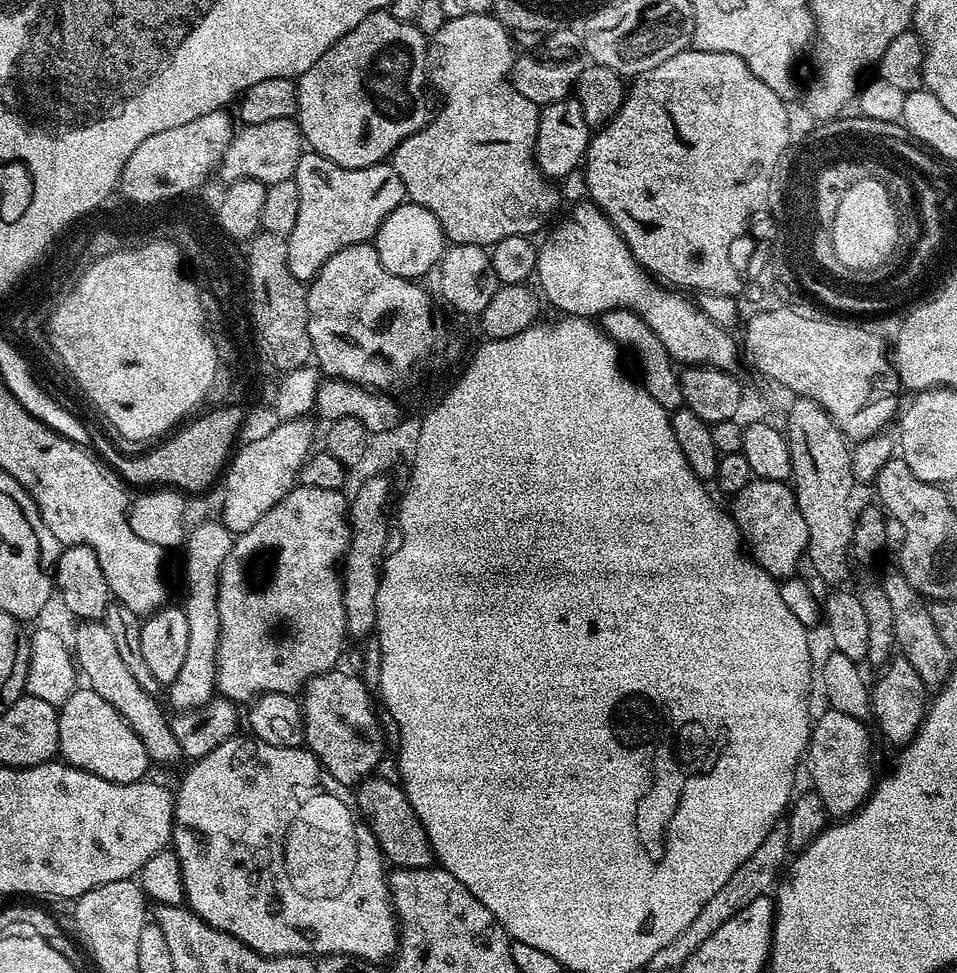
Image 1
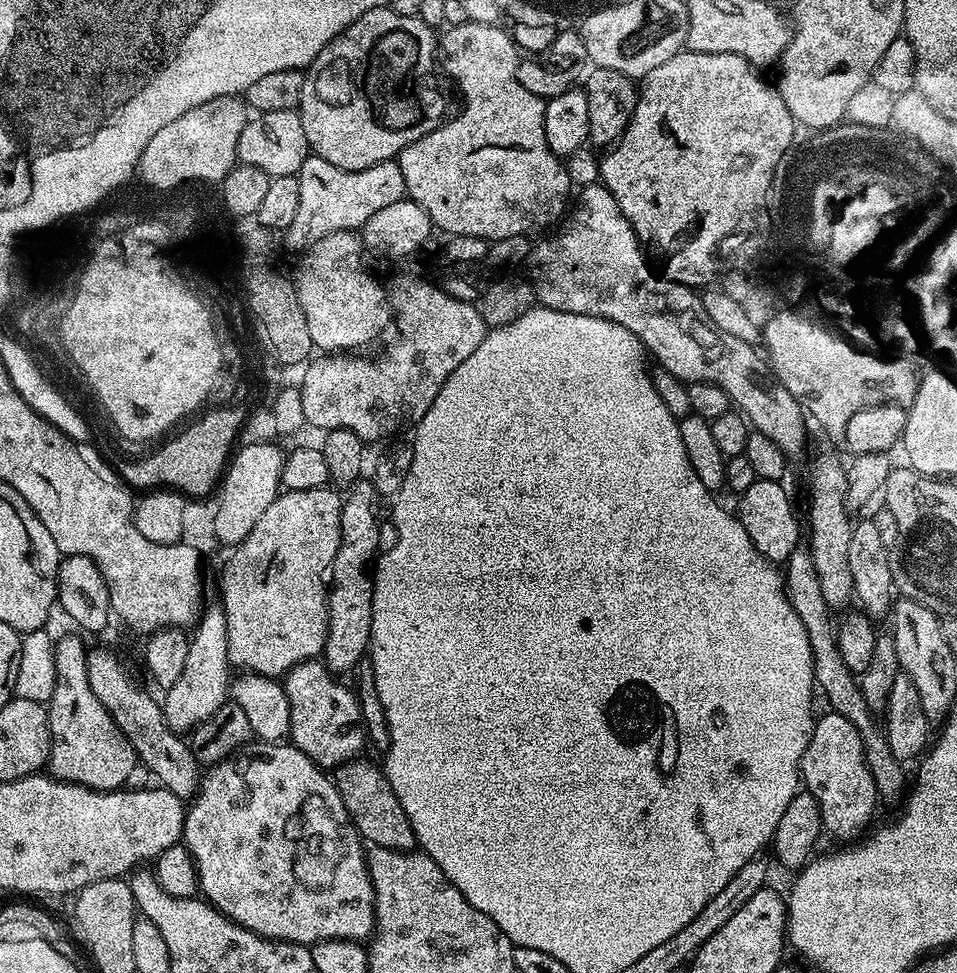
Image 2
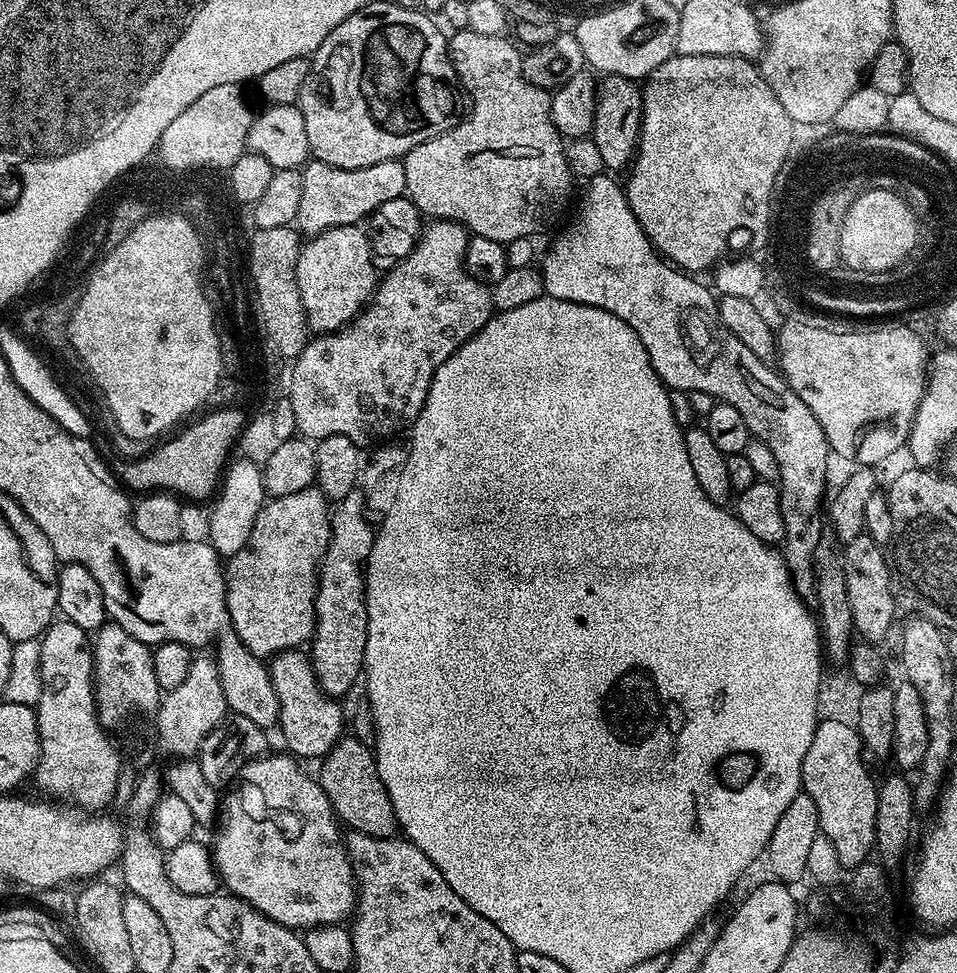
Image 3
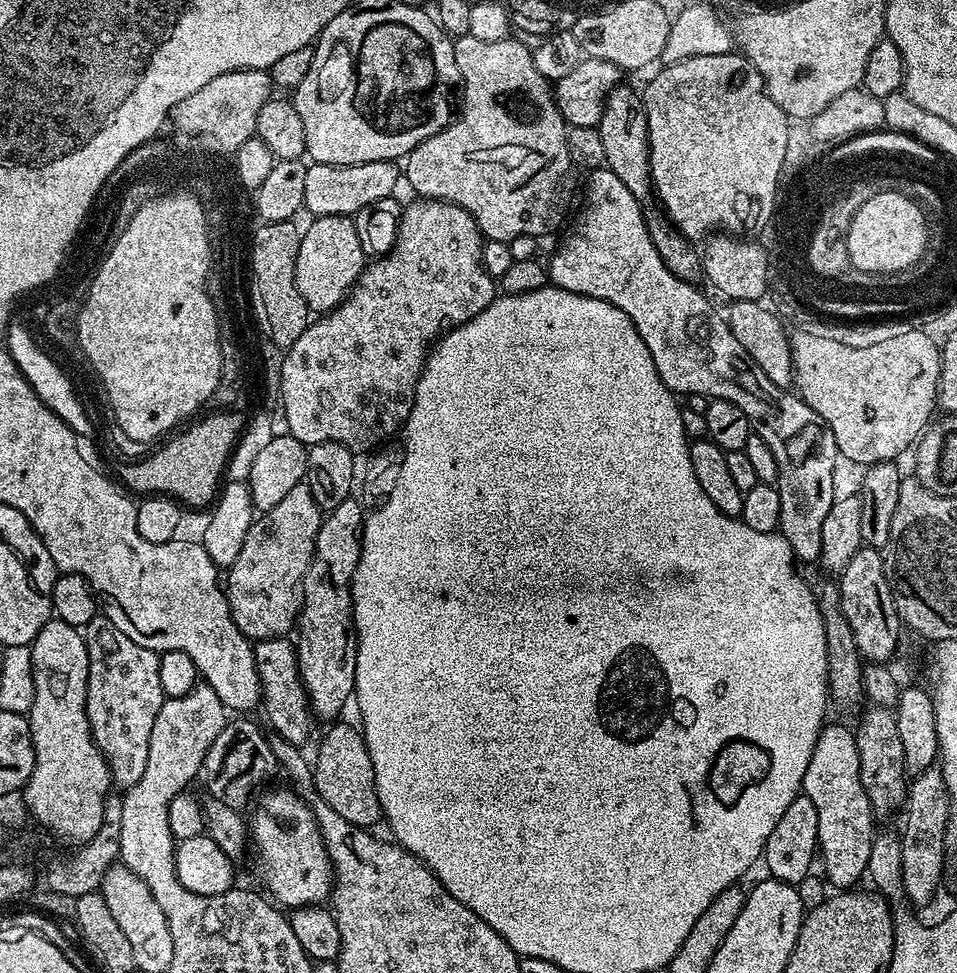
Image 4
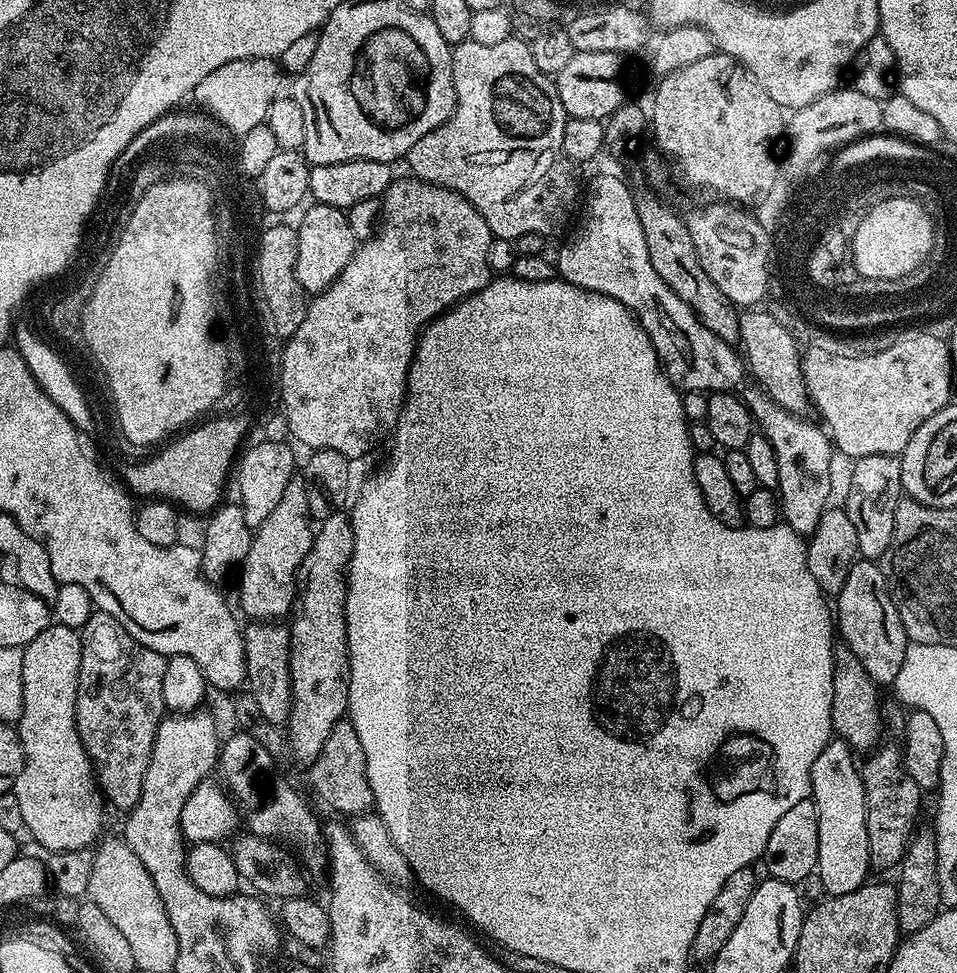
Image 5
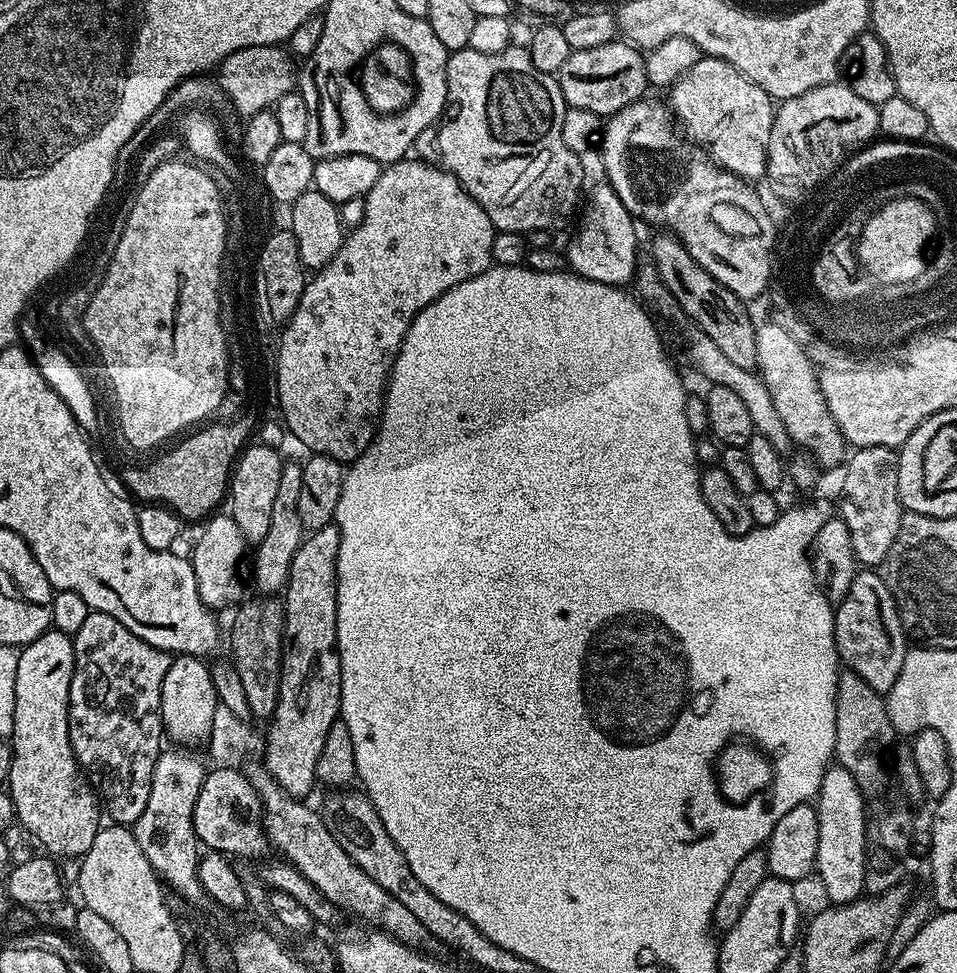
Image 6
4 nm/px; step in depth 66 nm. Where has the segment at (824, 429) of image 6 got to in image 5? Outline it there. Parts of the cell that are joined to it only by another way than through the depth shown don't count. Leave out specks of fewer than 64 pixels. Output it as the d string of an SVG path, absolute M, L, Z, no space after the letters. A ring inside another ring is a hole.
M747 309L741 313L739 320L739 343L741 347L744 346L742 354L749 373L754 374L757 385L784 409L796 415L805 415L811 407L811 400L801 368L801 345L798 346L793 334L776 317L760 310L762 309Z

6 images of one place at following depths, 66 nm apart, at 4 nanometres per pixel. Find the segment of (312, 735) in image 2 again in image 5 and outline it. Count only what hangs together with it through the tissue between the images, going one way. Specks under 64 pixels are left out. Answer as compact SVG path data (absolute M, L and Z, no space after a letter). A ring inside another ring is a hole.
M252 622L243 629L244 661L246 662L246 691L262 709L268 721L287 725L292 709L292 683L290 682L290 638L288 628L280 622Z

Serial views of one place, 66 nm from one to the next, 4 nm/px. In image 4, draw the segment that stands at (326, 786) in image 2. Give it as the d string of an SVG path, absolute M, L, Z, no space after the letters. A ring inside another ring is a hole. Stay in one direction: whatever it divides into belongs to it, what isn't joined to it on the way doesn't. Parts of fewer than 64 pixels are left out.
M281 786L261 798L252 820L250 816L250 848L253 853L256 851L256 876L261 884L259 887L277 905L288 910L310 908L323 905L331 897L334 887L332 863L324 845L320 827L314 814L308 808L307 802L298 794L294 794L291 788Z

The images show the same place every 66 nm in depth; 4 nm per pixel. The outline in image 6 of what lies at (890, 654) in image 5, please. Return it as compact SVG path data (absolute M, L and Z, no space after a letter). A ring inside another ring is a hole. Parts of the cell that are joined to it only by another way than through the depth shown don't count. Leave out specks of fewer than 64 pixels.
M876 570L857 571L854 582L841 604L834 608L834 638L840 663L856 672L875 692L887 694L901 673L903 658L910 644L883 575Z

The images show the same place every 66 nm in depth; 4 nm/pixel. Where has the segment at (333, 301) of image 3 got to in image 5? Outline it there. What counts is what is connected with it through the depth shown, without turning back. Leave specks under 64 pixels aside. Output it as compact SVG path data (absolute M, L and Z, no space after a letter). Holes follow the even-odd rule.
M313 203L311 207L303 209L304 217L301 218L296 228L298 238L296 277L304 287L305 293L315 294L326 291L334 282L334 278L338 278L338 274L346 270L346 262L352 260L358 242L353 232L350 231L348 213L345 209L318 203Z

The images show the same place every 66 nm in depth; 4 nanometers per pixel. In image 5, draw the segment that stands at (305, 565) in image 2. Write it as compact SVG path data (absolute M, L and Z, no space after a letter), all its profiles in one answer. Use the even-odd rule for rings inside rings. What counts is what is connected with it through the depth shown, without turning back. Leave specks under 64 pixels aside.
M293 478L279 499L278 506L252 533L250 550L239 565L240 608L252 622L276 622L291 613L296 603L296 571L312 545L314 521L306 506L303 479Z

